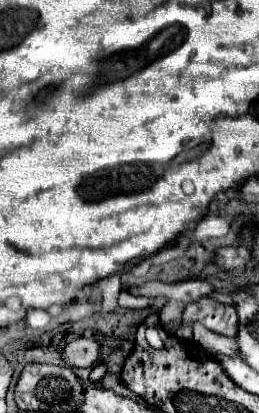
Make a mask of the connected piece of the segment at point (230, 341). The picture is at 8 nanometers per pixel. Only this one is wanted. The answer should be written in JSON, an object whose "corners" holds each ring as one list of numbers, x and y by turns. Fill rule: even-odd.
{"corners":[[192,324,192,332,196,336,196,342,206,346,208,350,214,352,222,352,222,354,238,354,238,344,236,338,228,338,228,336,220,336,214,332,208,332,208,328,204,328,202,324]]}

